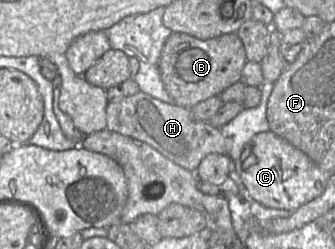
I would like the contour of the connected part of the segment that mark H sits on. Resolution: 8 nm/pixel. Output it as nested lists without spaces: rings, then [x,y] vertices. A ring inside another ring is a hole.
[[[142,91],[119,100],[109,102],[106,108],[106,118],[106,128],[108,130],[147,143],[175,164],[191,172],[196,172],[200,162],[207,155],[212,153],[228,154],[230,151],[231,139],[225,137],[220,131],[220,128],[212,126],[207,121],[199,121],[195,119],[190,109],[165,103],[146,93],[143,93]]]

